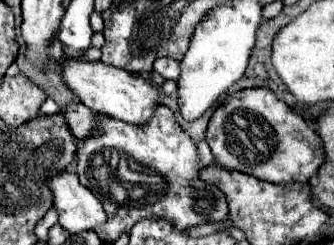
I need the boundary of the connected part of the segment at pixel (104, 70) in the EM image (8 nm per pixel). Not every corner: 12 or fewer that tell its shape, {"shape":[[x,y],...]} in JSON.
{"shape":[[63,60],[65,84],[85,106],[145,126],[163,92],[103,62]]}

